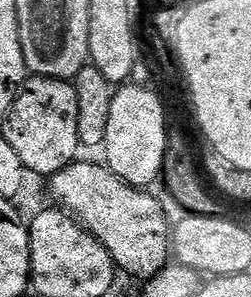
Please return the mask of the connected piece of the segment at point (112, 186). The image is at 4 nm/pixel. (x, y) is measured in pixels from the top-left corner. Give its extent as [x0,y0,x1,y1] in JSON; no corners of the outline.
[49,160,172,279]

